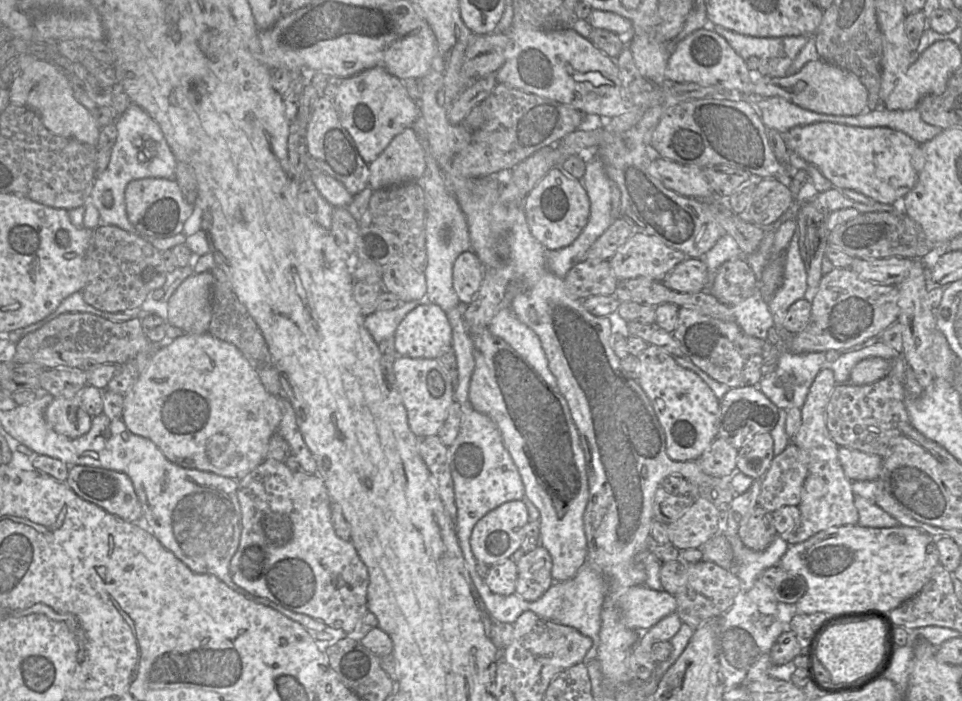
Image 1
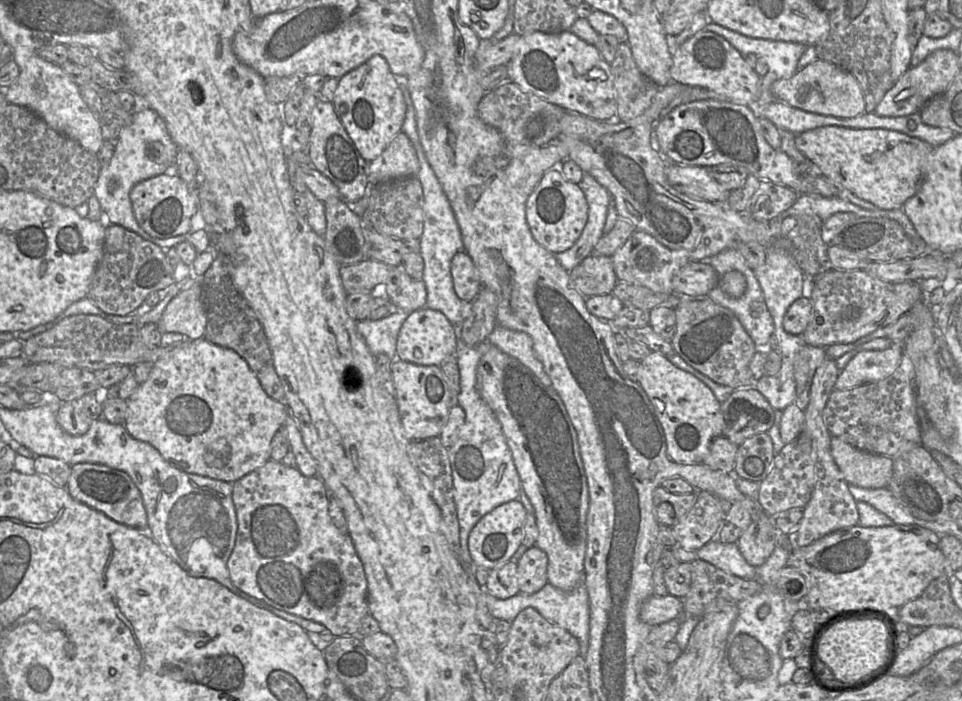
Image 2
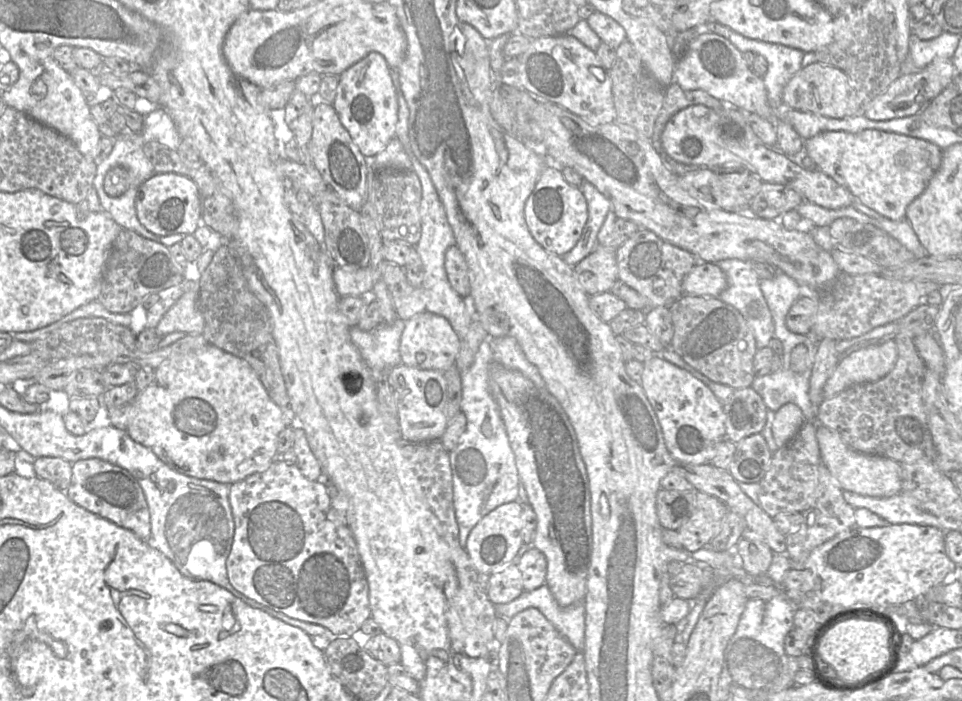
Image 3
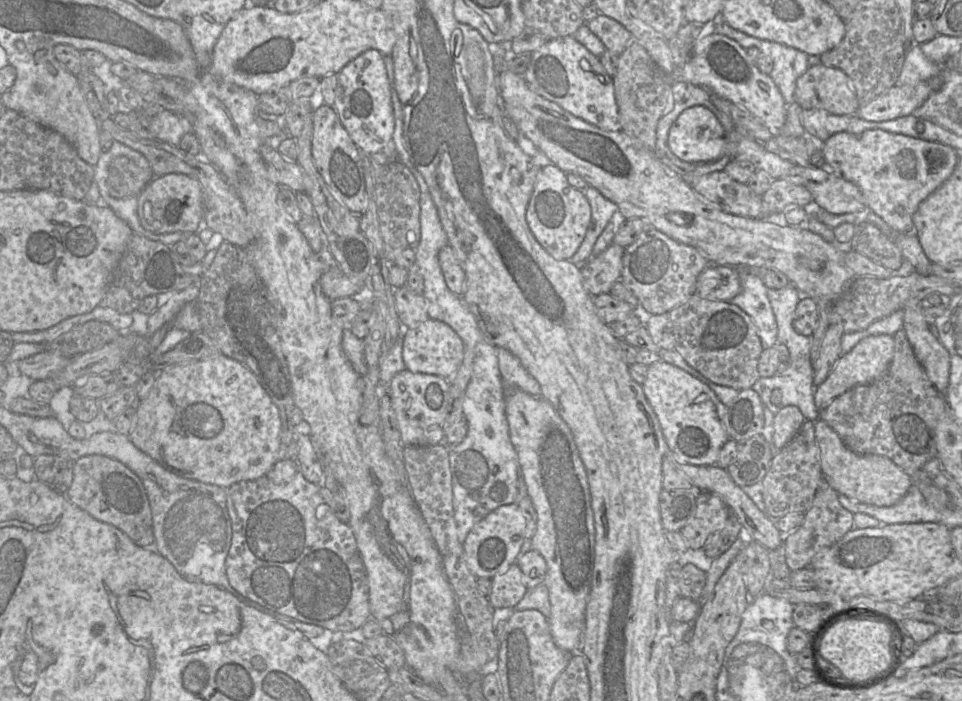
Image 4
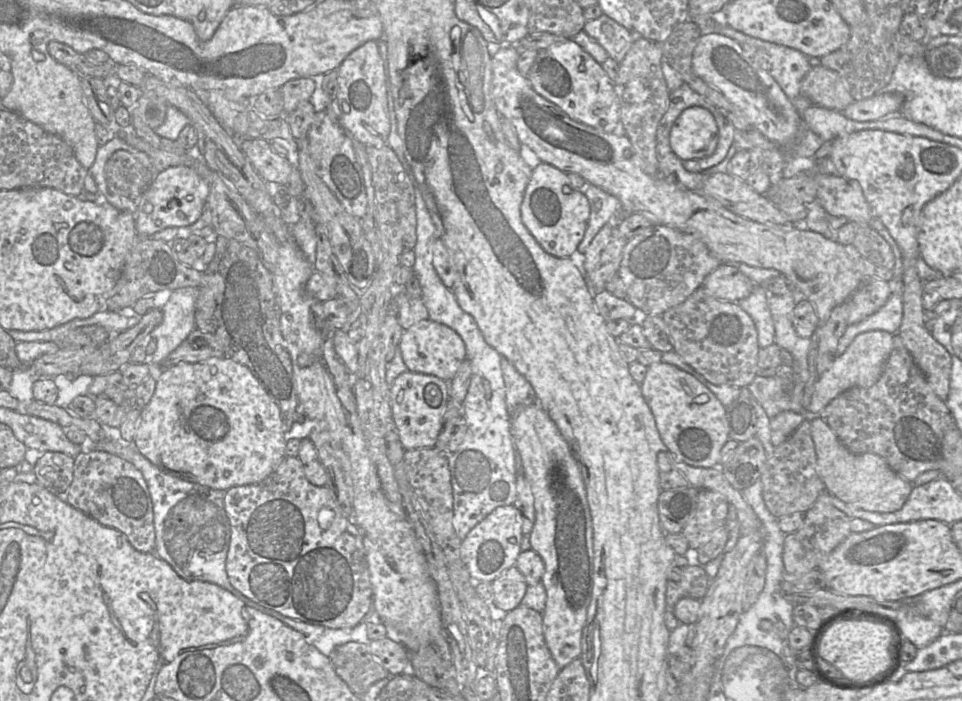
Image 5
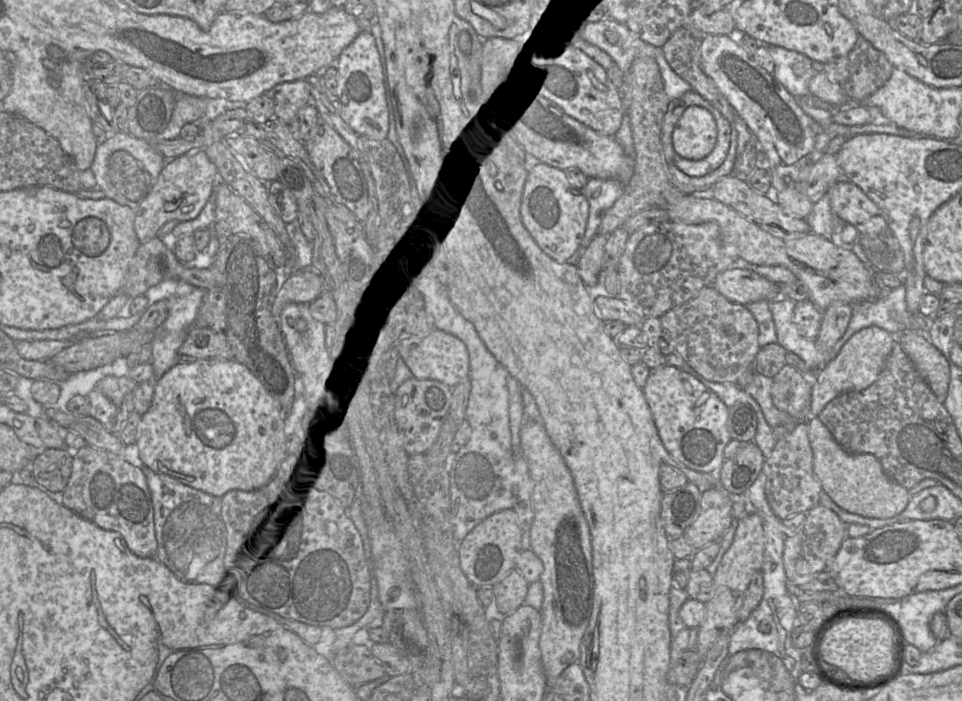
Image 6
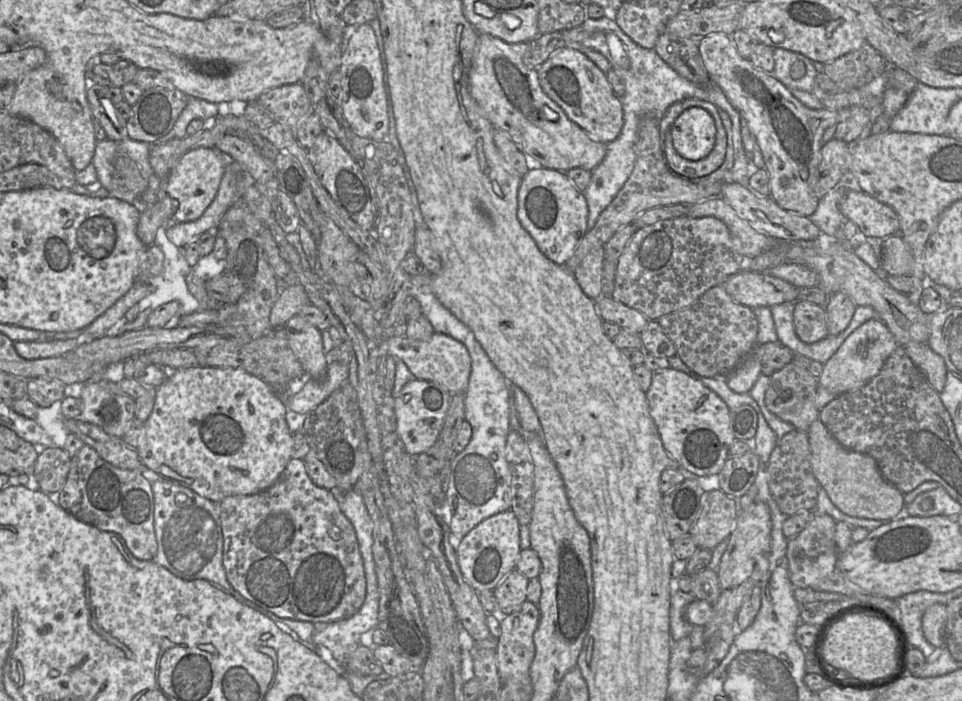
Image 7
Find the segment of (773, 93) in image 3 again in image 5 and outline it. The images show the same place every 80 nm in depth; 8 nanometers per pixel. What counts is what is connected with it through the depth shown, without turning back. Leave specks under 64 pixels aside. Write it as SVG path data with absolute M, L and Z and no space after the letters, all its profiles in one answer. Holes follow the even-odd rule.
M728 25L715 29L713 33L726 36L739 44L747 43L765 50L771 57L772 69L769 73L786 96L792 100L801 94L801 82L811 69L809 57L795 49L745 35Z

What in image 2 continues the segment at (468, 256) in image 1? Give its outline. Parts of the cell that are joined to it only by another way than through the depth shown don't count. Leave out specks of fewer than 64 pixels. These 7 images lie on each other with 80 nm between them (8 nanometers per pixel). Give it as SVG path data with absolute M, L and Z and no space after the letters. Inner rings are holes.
M459 251L453 256L451 276L458 298L465 303L472 302L482 285L473 261L465 251Z

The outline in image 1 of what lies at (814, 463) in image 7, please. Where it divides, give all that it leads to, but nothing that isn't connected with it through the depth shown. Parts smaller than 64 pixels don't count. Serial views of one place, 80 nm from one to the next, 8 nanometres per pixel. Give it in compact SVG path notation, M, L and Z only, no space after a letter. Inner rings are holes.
M840 446L838 458L850 481L875 480L880 476L883 458L876 454Z

